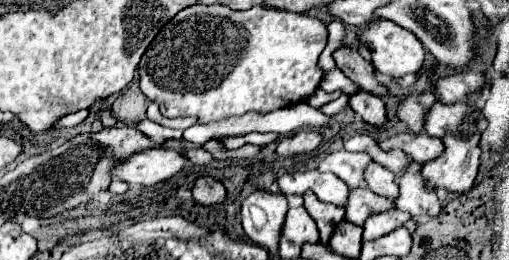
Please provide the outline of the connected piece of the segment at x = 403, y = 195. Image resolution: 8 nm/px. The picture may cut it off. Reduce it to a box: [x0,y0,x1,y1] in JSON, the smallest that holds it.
[395,160,441,220]

